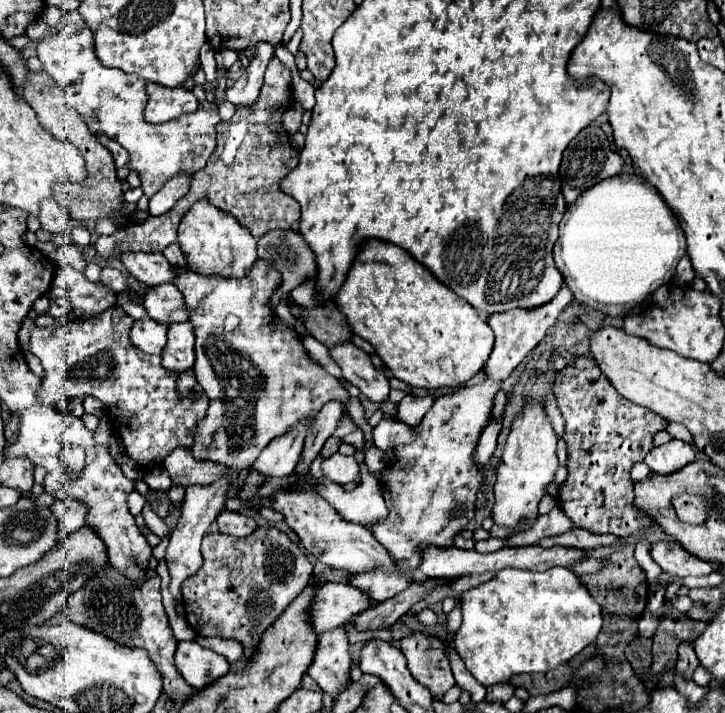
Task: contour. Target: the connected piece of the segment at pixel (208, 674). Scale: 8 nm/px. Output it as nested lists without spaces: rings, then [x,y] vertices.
[[[178,642],[176,666],[196,690],[204,690],[208,684],[230,672],[230,664],[224,656],[210,648],[202,648],[198,642]]]

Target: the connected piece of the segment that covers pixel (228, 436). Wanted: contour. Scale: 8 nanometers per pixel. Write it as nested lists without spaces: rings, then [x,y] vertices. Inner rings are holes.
[[[256,260],[248,276],[240,280],[214,280],[198,276],[200,280],[176,280],[174,284],[186,296],[186,306],[190,312],[190,322],[196,332],[196,364],[194,374],[206,396],[210,398],[210,408],[206,418],[198,422],[198,432],[194,438],[192,454],[200,460],[212,460],[226,464],[232,470],[250,468],[260,452],[280,434],[286,434],[298,420],[314,416],[330,400],[340,400],[344,408],[350,402],[348,390],[340,382],[324,372],[304,350],[296,330],[288,328],[270,308],[268,300],[278,288],[278,272],[270,268],[264,260]]]

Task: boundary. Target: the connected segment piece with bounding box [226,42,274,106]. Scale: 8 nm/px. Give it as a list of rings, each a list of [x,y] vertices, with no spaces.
[[[258,42],[256,54],[250,60],[246,72],[234,82],[232,88],[226,88],[226,100],[240,106],[240,104],[254,104],[258,92],[264,82],[264,72],[268,62],[274,58],[274,46],[270,42]]]

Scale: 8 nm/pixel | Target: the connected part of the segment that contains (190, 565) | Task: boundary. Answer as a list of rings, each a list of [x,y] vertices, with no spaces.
[[[226,480],[214,482],[210,486],[186,486],[186,496],[182,500],[182,508],[180,508],[180,520],[170,536],[170,544],[166,550],[166,564],[168,564],[168,572],[170,572],[170,584],[168,590],[172,594],[172,598],[178,602],[182,600],[180,588],[182,584],[194,576],[198,572],[198,568],[202,566],[202,554],[200,554],[200,542],[208,530],[208,526],[216,520],[216,516],[224,510],[224,500],[226,500],[226,492],[228,492],[228,484]]]

